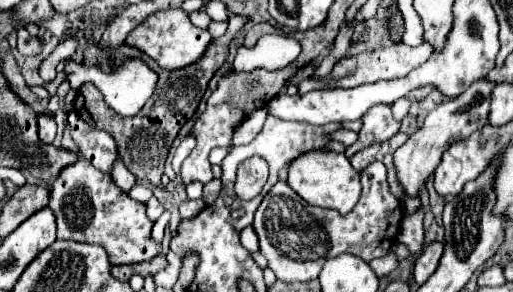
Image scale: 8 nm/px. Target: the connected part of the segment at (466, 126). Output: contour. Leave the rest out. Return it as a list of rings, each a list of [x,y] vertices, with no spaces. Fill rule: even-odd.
[[[477,80],[473,82],[461,96],[439,104],[433,112],[427,114],[423,126],[409,136],[409,140],[393,154],[393,164],[397,170],[397,182],[403,188],[403,192],[409,198],[419,198],[421,188],[425,182],[435,174],[435,168],[439,166],[441,154],[455,142],[471,136],[475,130],[483,128],[487,124],[487,114],[489,114],[489,94],[495,84],[487,80]]]

